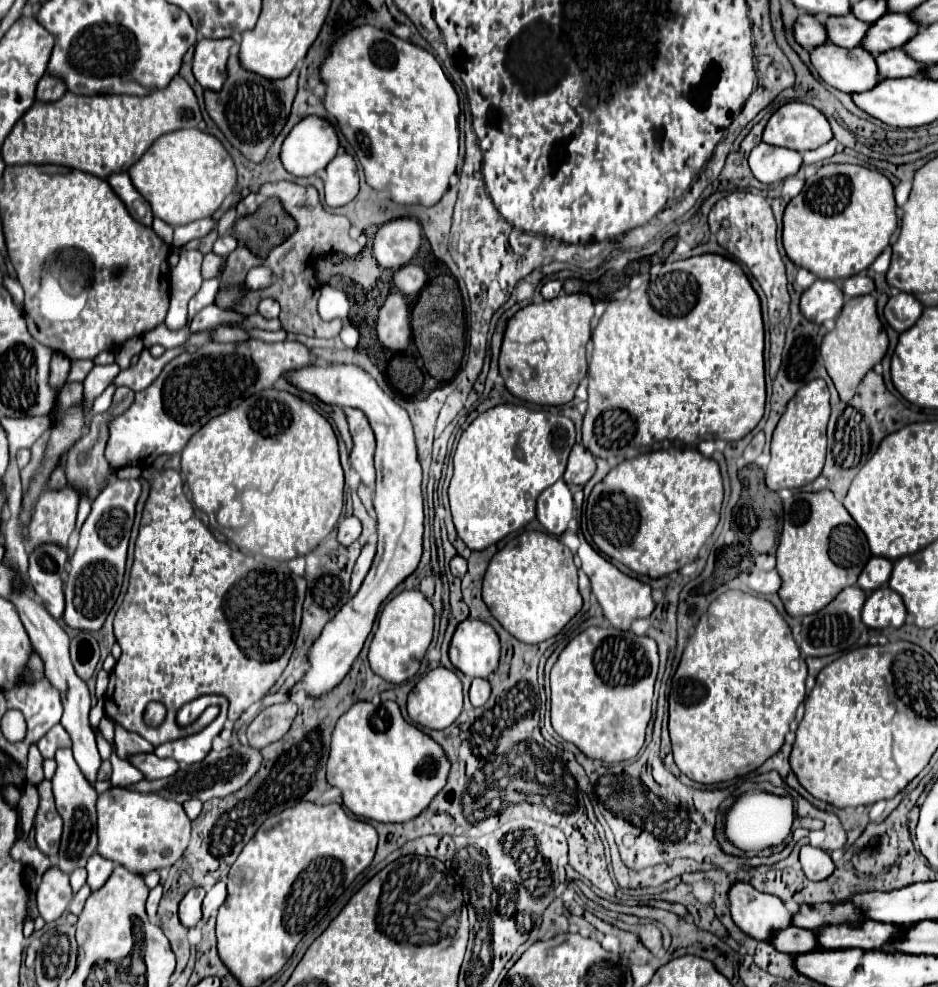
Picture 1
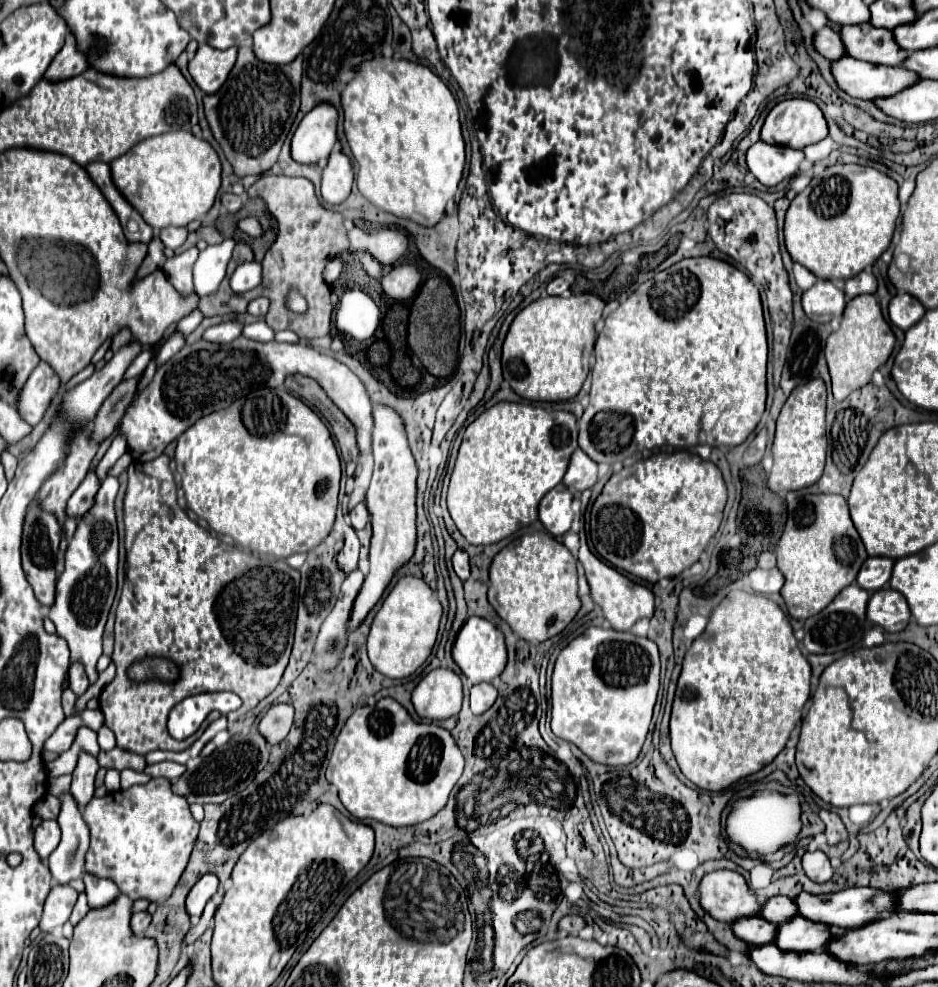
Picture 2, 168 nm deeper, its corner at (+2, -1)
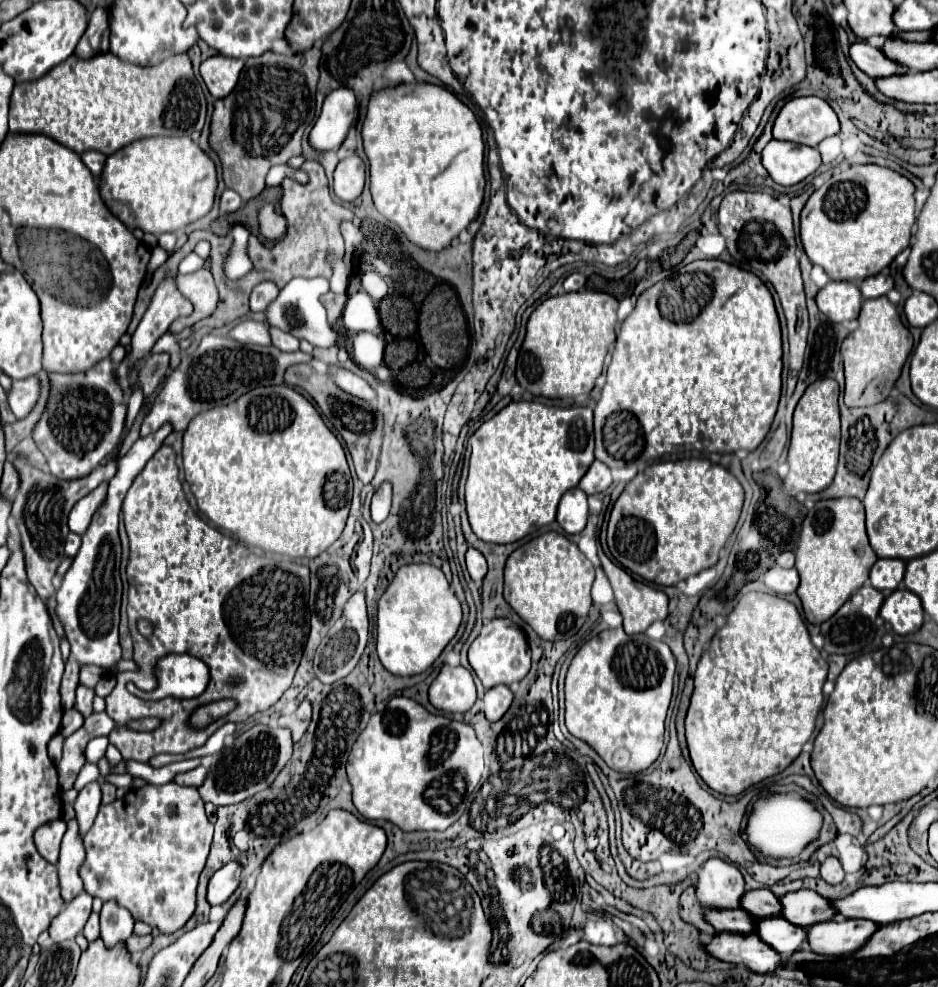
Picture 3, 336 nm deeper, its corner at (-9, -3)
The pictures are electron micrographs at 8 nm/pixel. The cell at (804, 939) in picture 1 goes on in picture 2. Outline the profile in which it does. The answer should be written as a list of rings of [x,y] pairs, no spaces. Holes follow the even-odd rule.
[[[749,917],[735,921],[733,933],[747,945],[769,945],[773,943],[773,933],[777,933],[777,925],[765,921],[763,917]]]

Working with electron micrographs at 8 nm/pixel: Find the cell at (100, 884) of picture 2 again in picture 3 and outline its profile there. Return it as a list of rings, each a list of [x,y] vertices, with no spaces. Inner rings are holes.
[[[114,901],[104,903],[100,911],[100,931],[102,931],[102,941],[108,949],[112,949],[118,943],[126,943],[126,939],[132,935],[134,919],[132,915],[118,907]]]

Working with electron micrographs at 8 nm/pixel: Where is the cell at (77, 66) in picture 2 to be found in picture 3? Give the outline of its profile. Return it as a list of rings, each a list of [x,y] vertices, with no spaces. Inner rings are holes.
[[[108,5],[98,7],[92,15],[90,15],[90,23],[86,33],[82,35],[78,47],[76,47],[76,55],[88,59],[92,55],[98,53],[106,53],[110,47],[110,27],[108,27]]]

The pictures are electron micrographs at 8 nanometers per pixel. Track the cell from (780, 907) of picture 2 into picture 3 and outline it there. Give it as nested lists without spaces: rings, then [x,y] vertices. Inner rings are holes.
[[[770,889],[746,891],[744,899],[740,899],[740,907],[758,919],[780,915],[780,901]]]

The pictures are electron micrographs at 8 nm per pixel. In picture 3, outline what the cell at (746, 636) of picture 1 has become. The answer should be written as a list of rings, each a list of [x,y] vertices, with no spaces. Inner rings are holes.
[[[762,591],[746,593],[728,615],[726,625],[714,635],[694,677],[694,695],[686,715],[686,741],[694,769],[704,783],[716,793],[740,795],[762,779],[784,771],[800,755],[802,745],[816,727],[826,675],[828,663],[812,645],[794,603]]]

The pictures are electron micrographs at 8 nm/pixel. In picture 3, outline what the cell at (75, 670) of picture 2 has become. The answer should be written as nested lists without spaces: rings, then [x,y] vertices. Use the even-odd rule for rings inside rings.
[[[82,685],[76,689],[76,709],[82,713],[82,717],[88,717],[92,713],[92,699],[94,699],[94,689]]]

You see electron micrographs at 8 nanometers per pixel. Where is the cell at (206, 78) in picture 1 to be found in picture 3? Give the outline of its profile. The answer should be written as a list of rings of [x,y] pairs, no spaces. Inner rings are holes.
[[[216,55],[216,57],[202,61],[200,75],[202,75],[208,91],[216,99],[224,99],[236,87],[242,67],[244,67],[244,61],[240,61],[240,59]]]

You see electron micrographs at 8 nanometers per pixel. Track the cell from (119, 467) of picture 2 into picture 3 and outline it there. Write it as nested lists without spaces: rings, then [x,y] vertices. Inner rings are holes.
[[[14,455],[12,465],[20,471],[20,491],[12,503],[12,517],[18,525],[20,539],[22,539],[22,551],[26,561],[26,575],[36,593],[42,599],[48,599],[54,593],[52,577],[56,573],[56,567],[64,559],[64,541],[70,533],[66,521],[68,513],[72,511],[74,503],[80,501],[84,495],[94,491],[103,481],[109,481],[116,474],[116,461],[110,461],[108,465],[96,467],[92,475],[86,475],[84,479],[76,481],[64,481],[56,479],[52,473],[46,473],[34,465],[24,455]]]

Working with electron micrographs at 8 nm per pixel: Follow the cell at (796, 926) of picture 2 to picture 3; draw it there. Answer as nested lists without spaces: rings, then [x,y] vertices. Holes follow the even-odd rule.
[[[768,917],[756,921],[756,933],[764,943],[768,943],[780,955],[790,955],[798,951],[806,941],[806,929],[788,923],[782,917]]]

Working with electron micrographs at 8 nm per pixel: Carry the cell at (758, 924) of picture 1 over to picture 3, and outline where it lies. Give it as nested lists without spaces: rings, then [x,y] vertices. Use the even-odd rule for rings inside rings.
[[[710,857],[698,871],[696,899],[704,907],[738,909],[744,891],[744,879],[738,867],[720,857]]]

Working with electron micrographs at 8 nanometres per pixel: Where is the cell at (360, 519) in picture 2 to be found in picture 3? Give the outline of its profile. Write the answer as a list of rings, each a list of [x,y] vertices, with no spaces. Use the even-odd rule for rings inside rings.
[[[384,481],[384,483],[374,491],[372,505],[370,505],[370,513],[372,513],[372,519],[374,519],[376,523],[380,523],[380,521],[384,521],[384,519],[388,517],[390,503],[392,503],[392,483],[390,483],[390,481]]]

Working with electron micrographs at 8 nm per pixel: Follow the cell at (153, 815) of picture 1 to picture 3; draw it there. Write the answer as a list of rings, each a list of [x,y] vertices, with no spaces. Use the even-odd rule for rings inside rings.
[[[176,783],[168,785],[146,785],[128,791],[122,799],[110,805],[102,805],[92,829],[84,835],[82,843],[86,859],[78,871],[84,891],[102,901],[116,901],[132,913],[134,921],[144,921],[160,933],[174,933],[184,927],[190,915],[196,911],[196,885],[206,865],[206,857],[212,843],[214,825],[204,813],[204,801],[196,787],[182,787]]]

